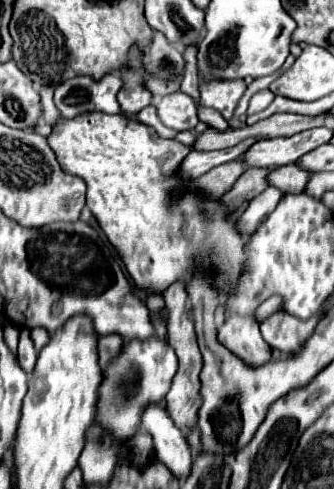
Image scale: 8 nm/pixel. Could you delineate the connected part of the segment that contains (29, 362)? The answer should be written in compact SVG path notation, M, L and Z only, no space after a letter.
M23 328L23 330L21 330L17 360L19 360L21 368L23 368L27 374L33 372L33 366L35 366L35 360L37 360L37 352L33 350L33 344L31 344L31 338L29 338L29 328Z

